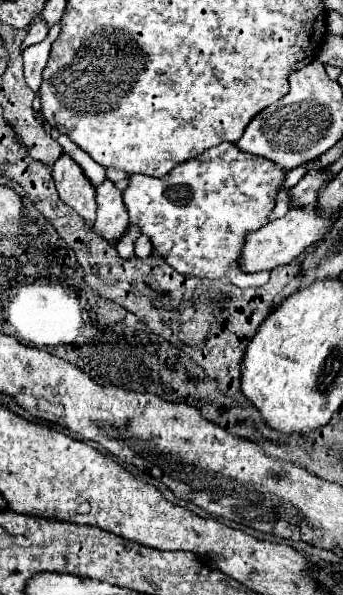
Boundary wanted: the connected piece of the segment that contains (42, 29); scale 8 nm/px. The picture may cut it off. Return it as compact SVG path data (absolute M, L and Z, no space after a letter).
M35 19L35 23L31 25L31 29L29 29L29 33L27 33L27 37L23 39L23 43L21 43L21 51L23 49L27 49L29 45L35 45L35 43L39 43L39 41L43 41L47 37L47 27L45 27L45 23L43 23L43 19Z

